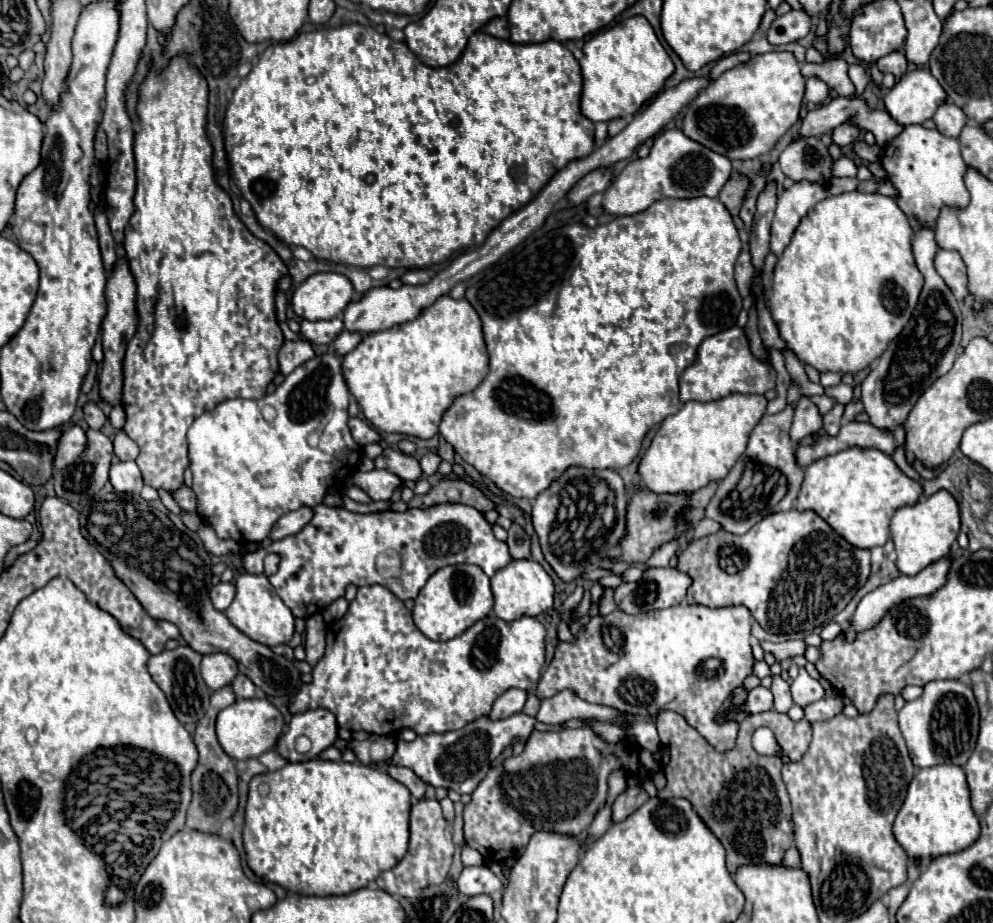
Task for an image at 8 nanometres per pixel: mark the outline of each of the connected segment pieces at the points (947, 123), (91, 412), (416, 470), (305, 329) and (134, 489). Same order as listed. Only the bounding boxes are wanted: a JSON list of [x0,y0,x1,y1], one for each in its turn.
[[934,104,968,138],[84,402,106,430],[374,448,422,482],[300,318,342,344],[110,460,142,494]]

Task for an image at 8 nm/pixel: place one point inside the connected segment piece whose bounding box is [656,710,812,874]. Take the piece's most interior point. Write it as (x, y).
(740, 796)

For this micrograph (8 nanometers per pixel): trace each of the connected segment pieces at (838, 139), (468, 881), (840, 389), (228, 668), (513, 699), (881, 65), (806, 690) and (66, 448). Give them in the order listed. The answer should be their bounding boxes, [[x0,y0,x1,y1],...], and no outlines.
[[832,124,860,148],[458,866,502,896],[825,383,853,404],[200,652,238,690],[490,688,528,720],[876,50,908,78],[790,668,824,708],[52,426,86,470]]

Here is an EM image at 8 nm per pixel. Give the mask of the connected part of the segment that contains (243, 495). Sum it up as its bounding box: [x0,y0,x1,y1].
[188,352,360,542]

